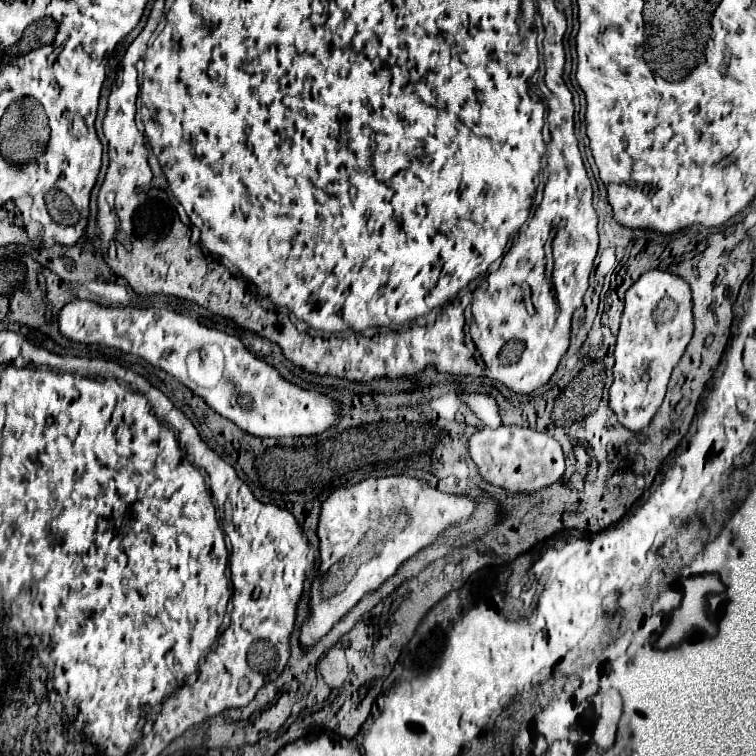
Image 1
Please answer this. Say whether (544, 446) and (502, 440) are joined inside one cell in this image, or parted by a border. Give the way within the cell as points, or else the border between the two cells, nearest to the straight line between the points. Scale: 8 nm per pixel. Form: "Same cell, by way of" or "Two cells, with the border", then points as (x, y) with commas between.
Same cell, by way of (513, 449), (495, 452)

